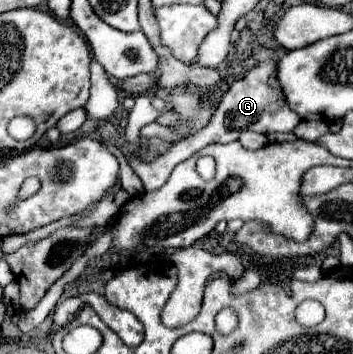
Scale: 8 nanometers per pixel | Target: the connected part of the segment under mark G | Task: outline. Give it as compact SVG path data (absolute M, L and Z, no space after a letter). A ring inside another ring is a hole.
M263 61L257 67L253 67L251 71L247 71L247 75L243 79L235 81L229 87L229 91L223 95L223 99L217 105L215 115L213 115L213 119L209 121L207 127L203 127L199 133L195 133L195 135L175 143L165 155L157 157L151 163L143 163L137 157L131 157L129 165L139 175L145 191L155 191L155 189L159 189L169 179L169 175L171 175L171 171L173 171L173 167L177 163L181 163L183 159L191 157L193 153L201 151L203 147L207 147L211 143L229 143L229 141L235 141L247 129L255 131L255 133L263 133L263 135L267 135L267 133L291 133L297 127L299 121L301 121L299 115L293 113L289 109L289 105L285 103L285 99L283 99L279 81L275 77L275 63L273 61Z

